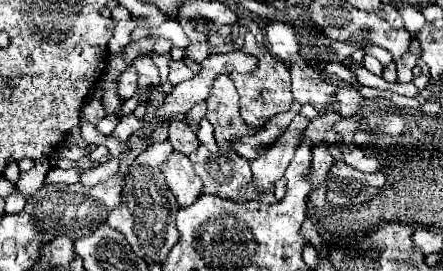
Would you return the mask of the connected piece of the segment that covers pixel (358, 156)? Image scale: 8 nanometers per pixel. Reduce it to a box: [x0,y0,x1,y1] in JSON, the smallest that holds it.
[329,145,381,173]

